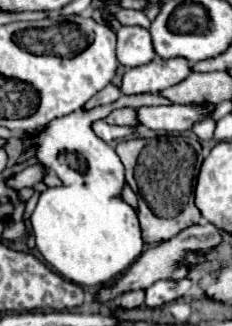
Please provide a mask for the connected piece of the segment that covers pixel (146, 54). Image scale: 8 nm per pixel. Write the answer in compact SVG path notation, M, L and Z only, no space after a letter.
M121 26L117 30L117 60L127 66L143 66L155 58L149 30L143 26Z

